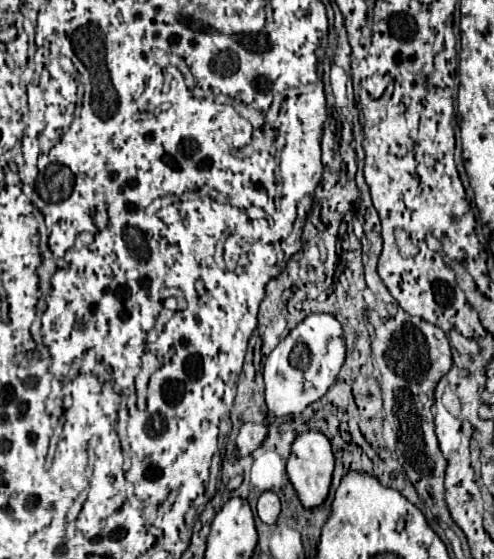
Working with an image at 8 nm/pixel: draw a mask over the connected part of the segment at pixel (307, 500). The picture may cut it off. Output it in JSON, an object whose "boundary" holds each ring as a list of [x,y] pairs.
{"boundary":[[[315,430],[297,434],[297,438],[291,446],[289,460],[287,460],[287,476],[293,484],[293,488],[297,490],[297,496],[301,498],[303,506],[319,506],[327,498],[331,474],[333,474],[333,452],[331,452],[329,438]]]}

